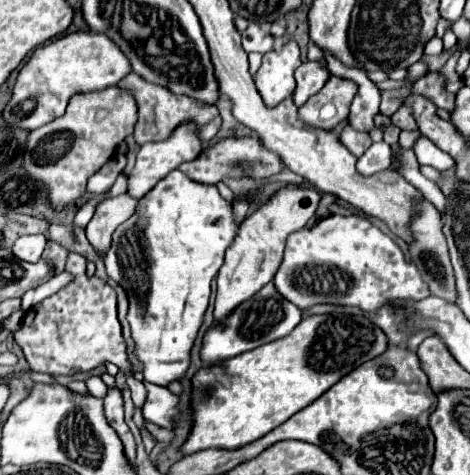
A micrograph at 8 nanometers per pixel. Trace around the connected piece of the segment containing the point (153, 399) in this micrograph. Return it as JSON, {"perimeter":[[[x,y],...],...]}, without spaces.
{"perimeter":[[[146,383],[146,389],[148,389],[148,399],[142,409],[144,419],[158,425],[158,427],[174,429],[176,415],[180,413],[178,411],[178,397],[172,395],[166,387]]]}

